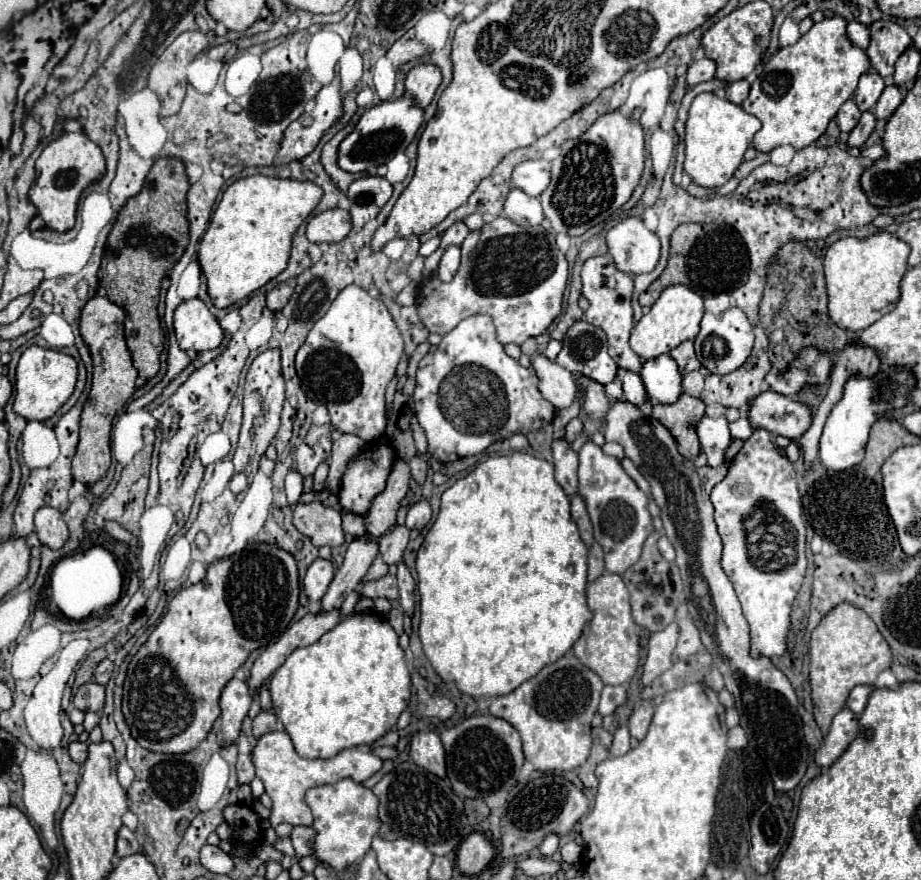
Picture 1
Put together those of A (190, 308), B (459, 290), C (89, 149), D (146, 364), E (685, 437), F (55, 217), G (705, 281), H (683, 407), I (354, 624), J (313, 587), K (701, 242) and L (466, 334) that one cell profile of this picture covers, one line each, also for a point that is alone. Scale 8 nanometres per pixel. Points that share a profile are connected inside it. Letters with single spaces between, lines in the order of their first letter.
A
B
C F
D
E H
G K
I
J
L

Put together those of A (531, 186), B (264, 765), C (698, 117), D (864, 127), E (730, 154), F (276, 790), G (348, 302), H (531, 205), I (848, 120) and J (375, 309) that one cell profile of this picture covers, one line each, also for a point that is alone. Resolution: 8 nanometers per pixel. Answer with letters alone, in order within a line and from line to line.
A
B F
C E
D
G J
H
I

